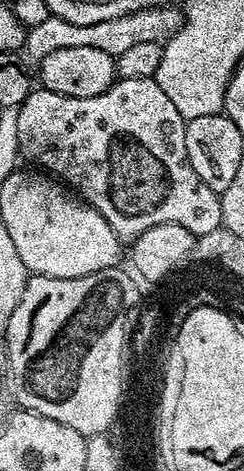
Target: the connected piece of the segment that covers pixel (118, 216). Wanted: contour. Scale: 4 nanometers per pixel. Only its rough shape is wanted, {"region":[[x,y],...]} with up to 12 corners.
{"region":[[156,79],[38,87],[20,155],[122,241],[222,227]]}

